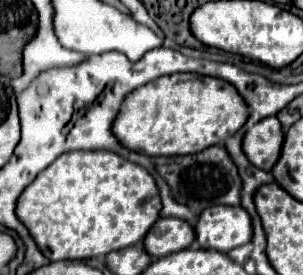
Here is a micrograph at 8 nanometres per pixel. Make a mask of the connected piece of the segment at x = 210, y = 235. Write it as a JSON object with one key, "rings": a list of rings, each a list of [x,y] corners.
{"rings":[[[214,206],[202,210],[194,224],[194,234],[196,244],[184,250],[228,252],[250,242],[252,224],[240,206]]]}

